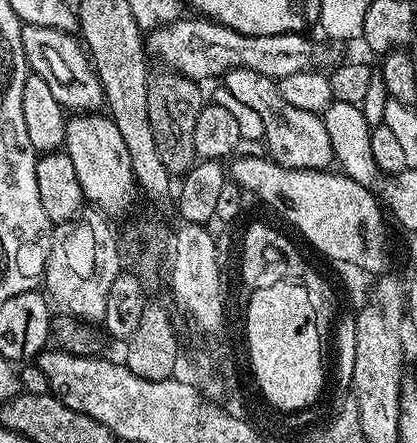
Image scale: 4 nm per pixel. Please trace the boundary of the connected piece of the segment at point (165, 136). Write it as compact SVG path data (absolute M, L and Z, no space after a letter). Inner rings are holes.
M161 70L163 72L150 75L147 86L147 118L151 118L151 135L155 138L155 146L159 149L159 158L163 166L167 166L170 177L180 178L193 167L198 159L195 150L195 118L199 118L203 107L199 84L188 77L182 76L180 72L172 70Z

